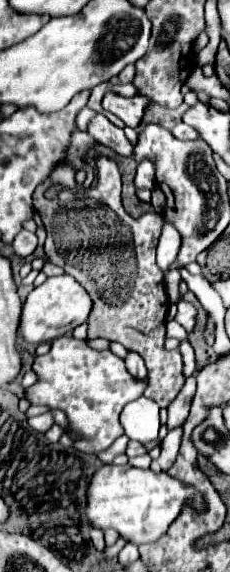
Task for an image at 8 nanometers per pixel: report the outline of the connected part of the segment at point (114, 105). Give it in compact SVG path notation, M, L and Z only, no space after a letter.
M107 92L103 98L103 108L113 112L115 116L119 116L127 126L135 128L143 118L143 110L145 110L147 102L149 100L145 96L125 98L125 96L119 96L115 92Z

